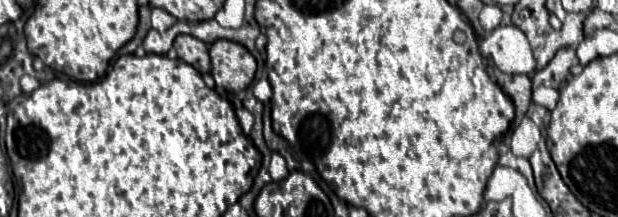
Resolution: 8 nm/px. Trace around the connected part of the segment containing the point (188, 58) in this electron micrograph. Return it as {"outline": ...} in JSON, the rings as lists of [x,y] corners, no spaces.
{"outline":[[[178,36],[174,40],[174,50],[180,60],[192,64],[200,74],[210,72],[210,58],[208,58],[208,46],[194,38],[194,36]]]}

